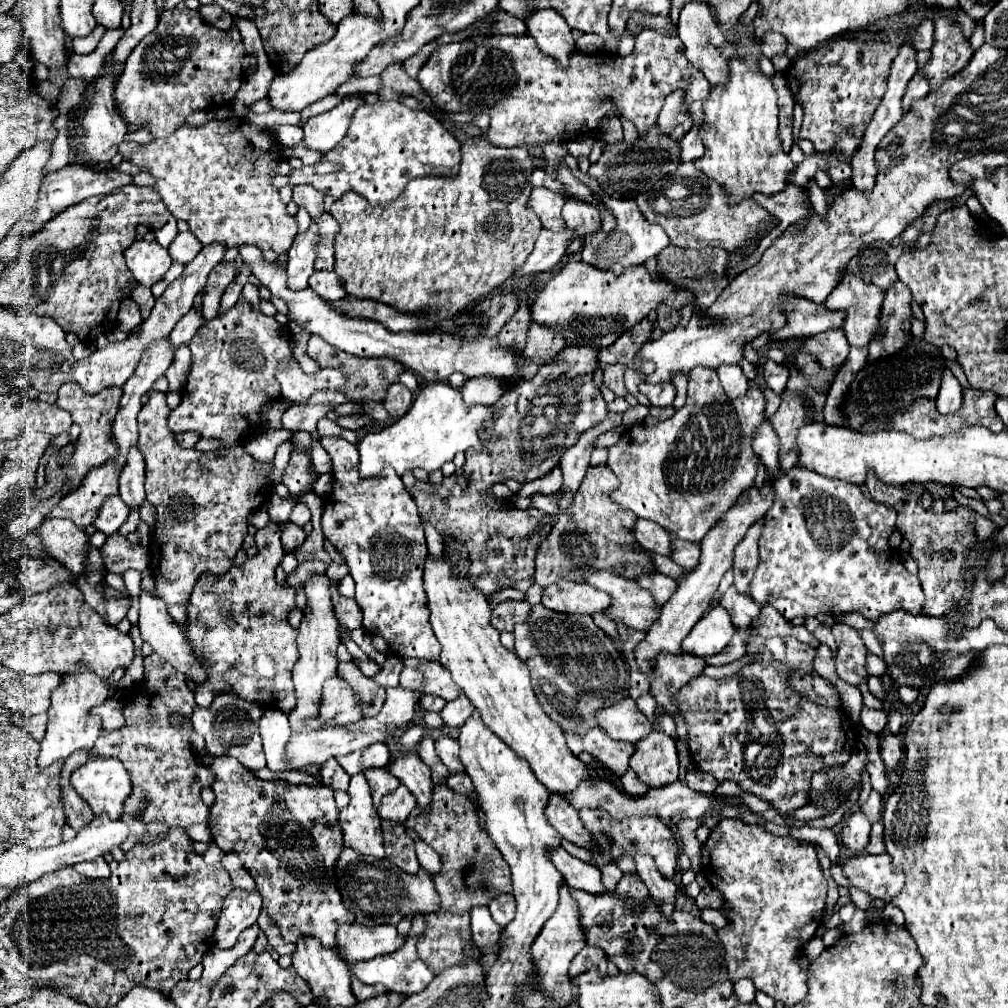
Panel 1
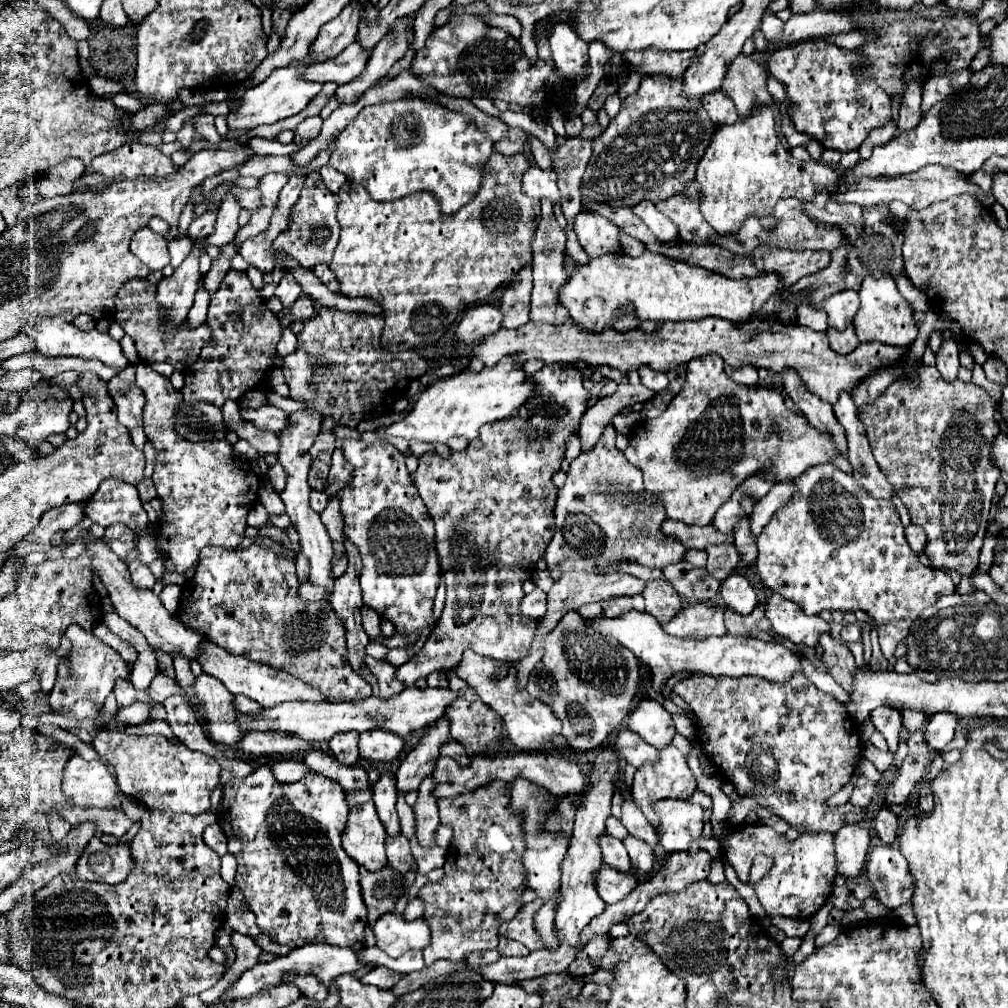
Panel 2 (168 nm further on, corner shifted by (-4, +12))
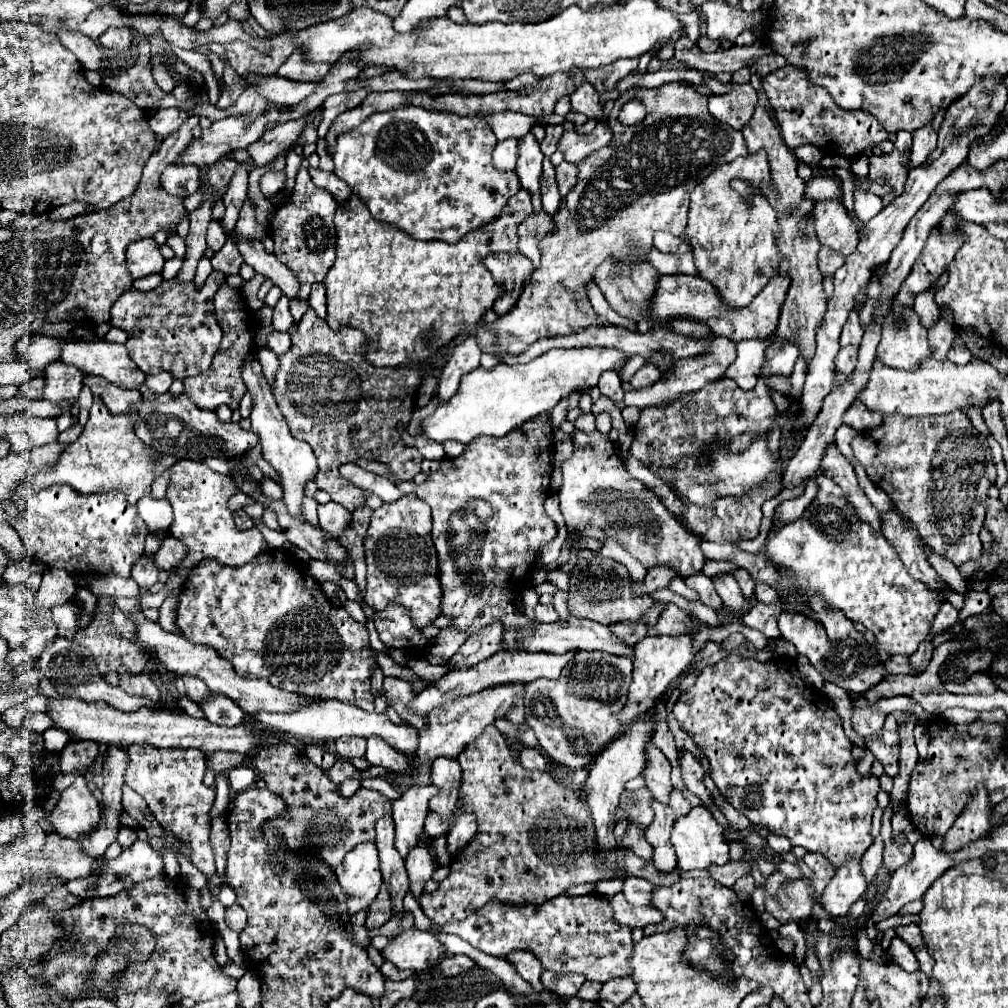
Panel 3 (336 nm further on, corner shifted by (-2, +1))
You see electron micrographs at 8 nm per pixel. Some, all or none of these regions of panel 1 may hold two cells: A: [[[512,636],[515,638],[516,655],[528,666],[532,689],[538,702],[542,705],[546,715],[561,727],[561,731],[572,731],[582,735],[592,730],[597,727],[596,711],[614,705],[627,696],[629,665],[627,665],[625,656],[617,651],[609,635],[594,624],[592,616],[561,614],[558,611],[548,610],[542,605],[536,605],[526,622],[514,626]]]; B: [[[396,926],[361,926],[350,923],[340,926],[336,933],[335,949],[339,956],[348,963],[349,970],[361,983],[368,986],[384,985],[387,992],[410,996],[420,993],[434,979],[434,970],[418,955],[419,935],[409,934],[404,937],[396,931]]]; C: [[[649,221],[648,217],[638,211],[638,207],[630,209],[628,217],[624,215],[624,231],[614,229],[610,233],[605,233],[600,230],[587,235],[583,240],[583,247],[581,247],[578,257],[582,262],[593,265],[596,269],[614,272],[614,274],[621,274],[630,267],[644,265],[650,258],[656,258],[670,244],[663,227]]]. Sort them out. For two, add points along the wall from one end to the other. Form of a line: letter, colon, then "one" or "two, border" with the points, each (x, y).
A: one
B: two, border (405, 937), (400, 946), (395, 950), (379, 954), (368, 960), (358, 961), (349, 966)
C: one

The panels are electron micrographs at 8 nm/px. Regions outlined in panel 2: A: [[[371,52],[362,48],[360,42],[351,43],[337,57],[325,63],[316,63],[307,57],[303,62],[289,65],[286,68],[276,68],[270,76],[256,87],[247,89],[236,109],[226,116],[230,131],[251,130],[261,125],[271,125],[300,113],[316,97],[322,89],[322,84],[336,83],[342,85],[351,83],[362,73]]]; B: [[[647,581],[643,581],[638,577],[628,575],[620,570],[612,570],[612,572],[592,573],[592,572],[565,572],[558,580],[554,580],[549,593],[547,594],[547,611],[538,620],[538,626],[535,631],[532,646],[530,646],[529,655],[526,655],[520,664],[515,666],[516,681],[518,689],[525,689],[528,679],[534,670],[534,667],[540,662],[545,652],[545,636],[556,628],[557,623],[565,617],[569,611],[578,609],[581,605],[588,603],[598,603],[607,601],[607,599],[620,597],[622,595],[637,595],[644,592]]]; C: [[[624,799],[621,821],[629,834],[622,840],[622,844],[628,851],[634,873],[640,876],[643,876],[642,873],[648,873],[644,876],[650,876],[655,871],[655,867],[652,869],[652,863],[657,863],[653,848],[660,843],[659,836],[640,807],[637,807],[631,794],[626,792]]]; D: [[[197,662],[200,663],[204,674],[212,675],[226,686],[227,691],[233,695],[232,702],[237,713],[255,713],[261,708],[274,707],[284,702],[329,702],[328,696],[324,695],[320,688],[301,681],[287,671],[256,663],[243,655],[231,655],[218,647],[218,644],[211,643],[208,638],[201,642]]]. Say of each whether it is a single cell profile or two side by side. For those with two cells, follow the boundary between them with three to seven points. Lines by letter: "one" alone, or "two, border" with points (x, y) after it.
A: two, border (312, 62), (304, 69), (302, 76), (311, 82), (319, 82), (321, 84)
B: one
C: two, border (629, 834), (641, 838), (652, 848)
D: two, border (233, 696), (236, 694), (248, 696), (260, 708)

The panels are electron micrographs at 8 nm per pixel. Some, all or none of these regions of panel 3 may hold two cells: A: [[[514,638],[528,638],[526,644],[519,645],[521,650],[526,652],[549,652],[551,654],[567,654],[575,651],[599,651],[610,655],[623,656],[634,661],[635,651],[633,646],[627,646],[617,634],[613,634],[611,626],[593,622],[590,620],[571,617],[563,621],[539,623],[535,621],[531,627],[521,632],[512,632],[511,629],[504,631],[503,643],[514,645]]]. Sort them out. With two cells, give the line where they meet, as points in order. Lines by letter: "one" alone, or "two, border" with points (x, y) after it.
A: one

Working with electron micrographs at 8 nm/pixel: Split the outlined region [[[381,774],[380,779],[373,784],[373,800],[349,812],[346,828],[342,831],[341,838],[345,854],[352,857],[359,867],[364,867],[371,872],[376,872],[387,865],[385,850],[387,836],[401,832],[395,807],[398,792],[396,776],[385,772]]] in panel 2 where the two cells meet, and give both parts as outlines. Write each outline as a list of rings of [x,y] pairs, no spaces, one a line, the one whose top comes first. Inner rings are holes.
[[[381,773],[380,779],[373,784],[373,802],[378,818],[384,825],[387,836],[401,832],[396,810],[397,780],[392,773]]]
[[[370,800],[349,812],[341,845],[359,867],[376,872],[387,865],[386,838],[384,825],[378,818],[373,800]]]

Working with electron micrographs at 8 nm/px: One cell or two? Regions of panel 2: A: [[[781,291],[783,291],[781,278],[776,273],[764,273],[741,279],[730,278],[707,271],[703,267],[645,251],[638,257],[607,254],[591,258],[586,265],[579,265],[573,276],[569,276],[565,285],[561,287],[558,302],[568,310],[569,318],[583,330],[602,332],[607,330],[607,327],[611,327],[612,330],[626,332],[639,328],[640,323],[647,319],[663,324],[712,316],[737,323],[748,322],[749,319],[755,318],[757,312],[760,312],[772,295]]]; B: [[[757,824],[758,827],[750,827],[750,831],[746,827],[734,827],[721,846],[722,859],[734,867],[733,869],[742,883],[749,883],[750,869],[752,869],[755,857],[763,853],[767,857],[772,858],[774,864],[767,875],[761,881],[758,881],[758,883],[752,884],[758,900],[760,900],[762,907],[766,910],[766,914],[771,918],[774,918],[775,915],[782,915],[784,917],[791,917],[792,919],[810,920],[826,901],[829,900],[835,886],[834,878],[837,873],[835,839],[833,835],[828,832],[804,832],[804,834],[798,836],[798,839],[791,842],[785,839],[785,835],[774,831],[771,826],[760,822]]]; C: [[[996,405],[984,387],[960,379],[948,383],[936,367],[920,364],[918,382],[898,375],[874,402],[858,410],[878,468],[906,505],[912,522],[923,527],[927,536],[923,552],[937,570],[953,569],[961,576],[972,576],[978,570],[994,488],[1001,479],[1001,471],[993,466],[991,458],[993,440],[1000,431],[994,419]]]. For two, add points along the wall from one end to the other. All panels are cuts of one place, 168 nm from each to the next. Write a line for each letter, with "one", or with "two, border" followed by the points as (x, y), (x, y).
A: one
B: one
C: one

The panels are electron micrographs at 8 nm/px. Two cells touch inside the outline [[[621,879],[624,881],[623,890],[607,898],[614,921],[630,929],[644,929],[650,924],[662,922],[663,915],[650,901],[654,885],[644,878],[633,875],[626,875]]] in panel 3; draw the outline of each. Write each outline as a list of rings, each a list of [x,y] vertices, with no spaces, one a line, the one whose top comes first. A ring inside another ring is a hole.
[[[626,875],[621,878],[623,883],[623,890],[627,902],[630,902],[633,906],[651,906],[651,893],[653,884],[648,882],[644,878],[638,878],[638,876]]]
[[[618,892],[607,900],[613,911],[614,921],[618,922],[618,925],[624,925],[630,929],[644,929],[650,924],[659,924],[663,920],[663,915],[658,909],[652,905],[633,906],[626,901],[623,892]]]

